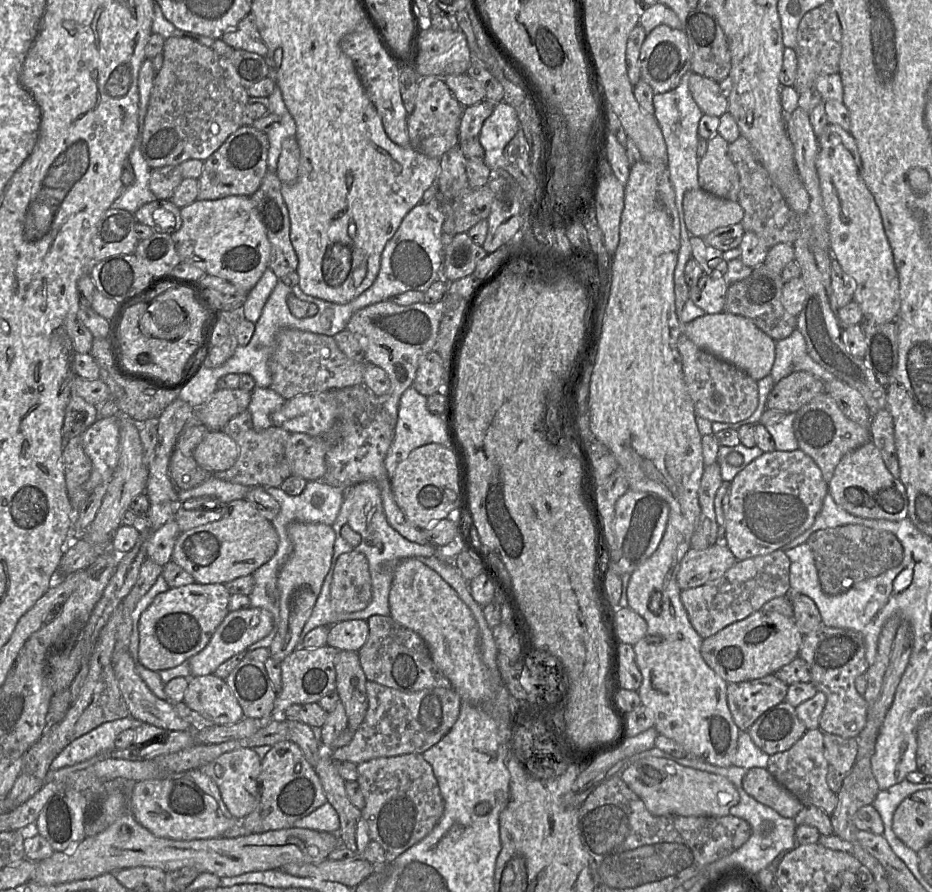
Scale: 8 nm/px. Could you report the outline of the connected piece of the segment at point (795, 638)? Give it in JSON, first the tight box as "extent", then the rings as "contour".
{"extent":[701,610,803,683],"contour":[[[758,610],[703,640],[701,655],[705,662],[727,683],[736,683],[775,674],[799,656],[803,635],[794,617]]]}

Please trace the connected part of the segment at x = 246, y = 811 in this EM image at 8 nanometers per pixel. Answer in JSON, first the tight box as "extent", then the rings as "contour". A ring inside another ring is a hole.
{"extent":[197,747,261,820],"contour":[[[250,747],[237,748],[197,769],[200,769],[216,783],[222,800],[232,816],[242,820],[254,810],[258,799],[261,772],[261,758],[254,749]]]}

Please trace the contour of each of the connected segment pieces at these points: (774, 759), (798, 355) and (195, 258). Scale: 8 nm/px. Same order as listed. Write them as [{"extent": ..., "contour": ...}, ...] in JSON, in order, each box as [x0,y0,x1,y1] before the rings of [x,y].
[{"extent":[767,728,837,815],"contour":[[[820,728],[807,730],[788,750],[771,755],[767,770],[776,781],[803,804],[814,805],[831,815],[837,806],[837,794],[827,784],[828,763],[824,747],[824,733]]]},{"extent":[770,329,808,382],"contour":[[[795,329],[788,337],[775,343],[775,360],[770,372],[773,382],[793,372],[794,365],[808,355],[806,341],[802,333]]]},{"extent":[171,195,270,293],"contour":[[[231,195],[216,200],[195,200],[180,209],[181,227],[171,234],[180,263],[223,278],[249,293],[268,268],[270,243],[265,227],[247,196]]]}]

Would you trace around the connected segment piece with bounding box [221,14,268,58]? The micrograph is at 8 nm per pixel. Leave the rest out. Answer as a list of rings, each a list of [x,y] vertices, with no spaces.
[[[252,14],[244,17],[235,28],[226,31],[221,39],[234,50],[246,50],[264,58],[268,52]]]

